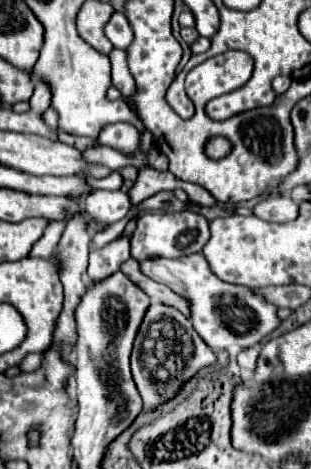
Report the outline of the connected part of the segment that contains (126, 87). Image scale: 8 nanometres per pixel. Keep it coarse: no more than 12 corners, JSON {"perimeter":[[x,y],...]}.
{"perimeter":[[113,49],[111,81],[123,95],[131,95],[133,77],[125,65],[125,51]]}

